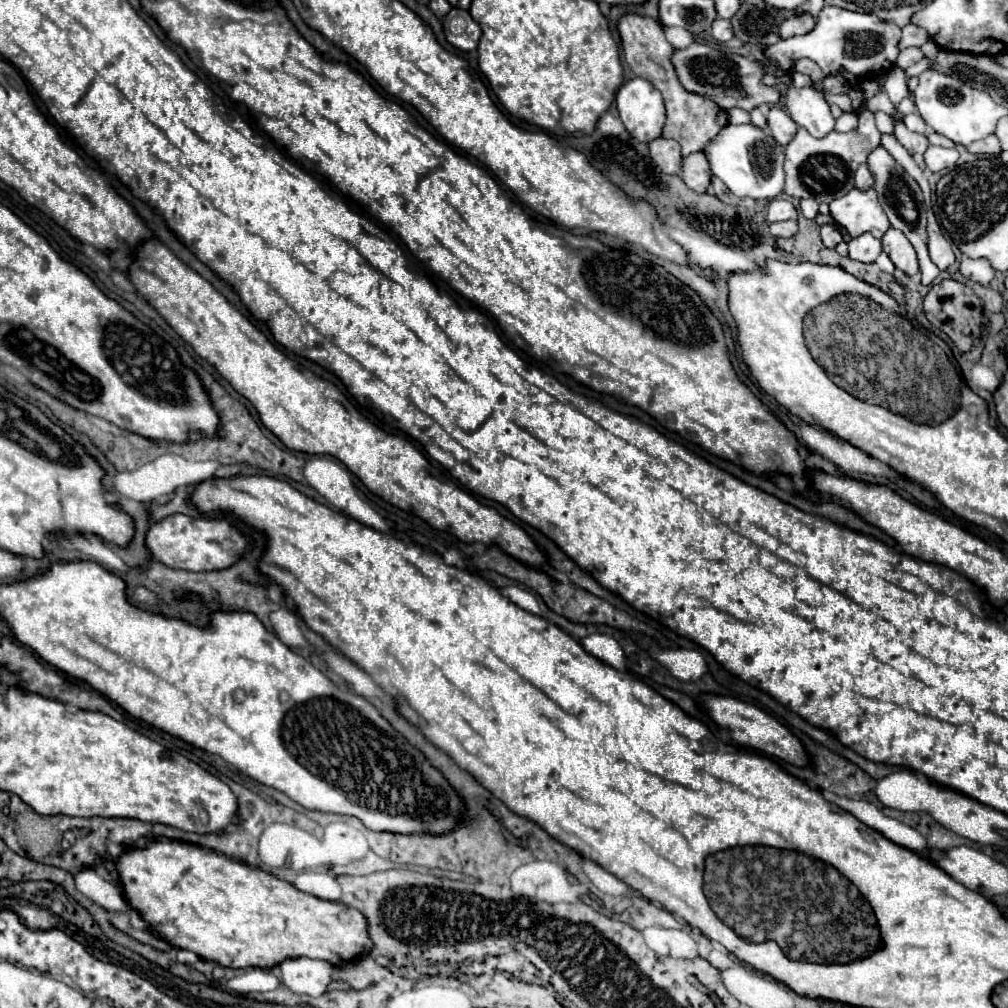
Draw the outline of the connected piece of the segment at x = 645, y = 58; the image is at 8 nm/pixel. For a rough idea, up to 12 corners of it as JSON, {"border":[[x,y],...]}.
{"border":[[618,19],[624,59],[662,93],[662,135],[684,157],[728,123],[726,111],[680,85],[662,25]]}

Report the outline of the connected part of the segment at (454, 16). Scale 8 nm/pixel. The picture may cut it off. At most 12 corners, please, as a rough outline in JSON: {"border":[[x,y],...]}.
{"border":[[450,9],[444,35],[460,51],[474,51],[480,25],[464,9]]}

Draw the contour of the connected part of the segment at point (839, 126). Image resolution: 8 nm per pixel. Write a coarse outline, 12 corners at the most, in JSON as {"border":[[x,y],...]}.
{"border":[[852,111],[836,119],[836,131],[854,131],[858,117]]}

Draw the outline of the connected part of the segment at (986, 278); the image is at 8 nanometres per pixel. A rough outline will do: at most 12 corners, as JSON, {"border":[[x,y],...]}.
{"border":[[964,257],[960,273],[988,285],[996,271],[986,259]]}

